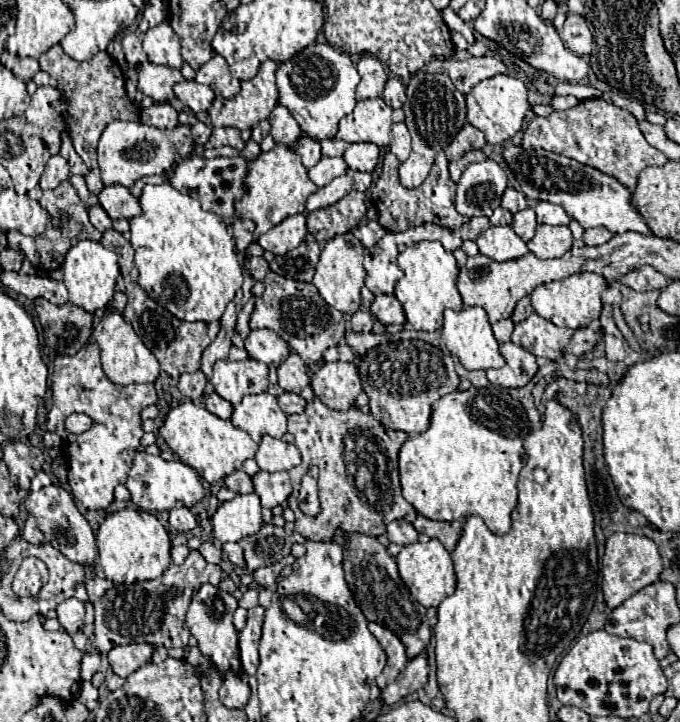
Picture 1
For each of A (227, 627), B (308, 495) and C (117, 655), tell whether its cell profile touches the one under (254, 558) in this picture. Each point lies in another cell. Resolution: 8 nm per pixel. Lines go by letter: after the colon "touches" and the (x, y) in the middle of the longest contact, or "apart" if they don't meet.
A: apart
B: apart
C: apart

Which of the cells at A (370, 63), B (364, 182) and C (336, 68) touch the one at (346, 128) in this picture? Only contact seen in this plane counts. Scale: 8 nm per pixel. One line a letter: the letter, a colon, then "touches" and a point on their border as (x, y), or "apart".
A: touches (368, 98)
B: apart
C: touches (352, 110)

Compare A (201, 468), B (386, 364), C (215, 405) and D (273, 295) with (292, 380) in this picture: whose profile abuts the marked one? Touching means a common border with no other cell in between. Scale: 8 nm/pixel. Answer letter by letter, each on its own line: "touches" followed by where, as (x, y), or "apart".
A: apart
B: apart
C: apart
D: touches (301, 358)

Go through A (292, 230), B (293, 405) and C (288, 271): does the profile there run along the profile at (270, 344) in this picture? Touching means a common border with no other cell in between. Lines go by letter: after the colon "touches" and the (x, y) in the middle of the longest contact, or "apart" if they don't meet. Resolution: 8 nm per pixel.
A: apart
B: apart
C: apart

